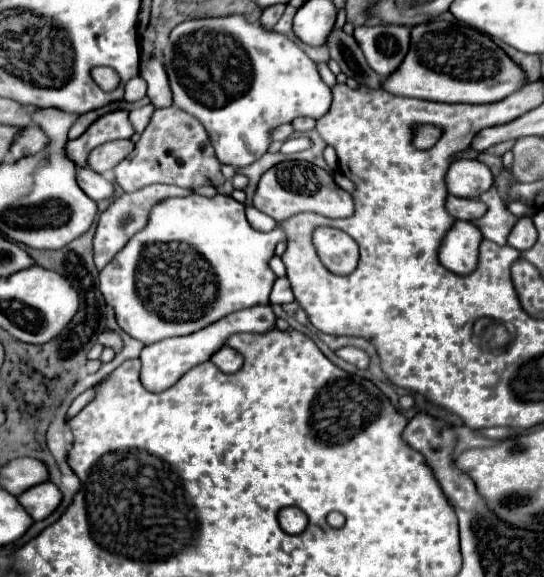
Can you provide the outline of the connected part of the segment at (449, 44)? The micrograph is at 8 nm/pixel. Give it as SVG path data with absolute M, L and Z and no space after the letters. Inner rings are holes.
M431 20L411 28L409 54L405 56L403 64L393 72L393 76L383 80L383 88L391 94L443 104L493 104L513 94L525 84L527 84L527 72L515 60L511 60L489 36L465 24L455 24L447 20Z

